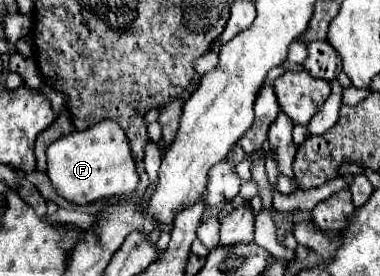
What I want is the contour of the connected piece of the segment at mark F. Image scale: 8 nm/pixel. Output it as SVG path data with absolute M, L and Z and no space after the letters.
M103 120L89 130L75 130L55 140L47 148L47 176L55 192L75 204L89 204L113 196L129 196L135 192L139 182L129 140L123 128L113 120Z

